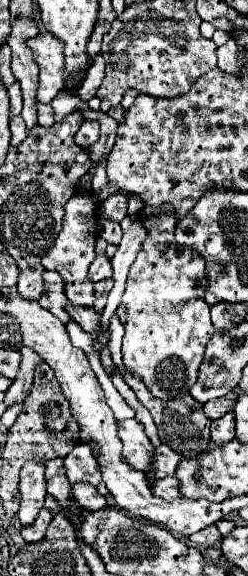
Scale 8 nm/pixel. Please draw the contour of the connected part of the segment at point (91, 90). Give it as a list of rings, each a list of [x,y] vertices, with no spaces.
[[[98,53],[98,55],[94,57],[92,67],[88,69],[88,73],[86,73],[80,89],[78,89],[78,97],[80,97],[82,101],[90,101],[90,99],[96,95],[102,79],[104,79],[104,67],[106,67],[106,63],[102,61],[102,53]]]

